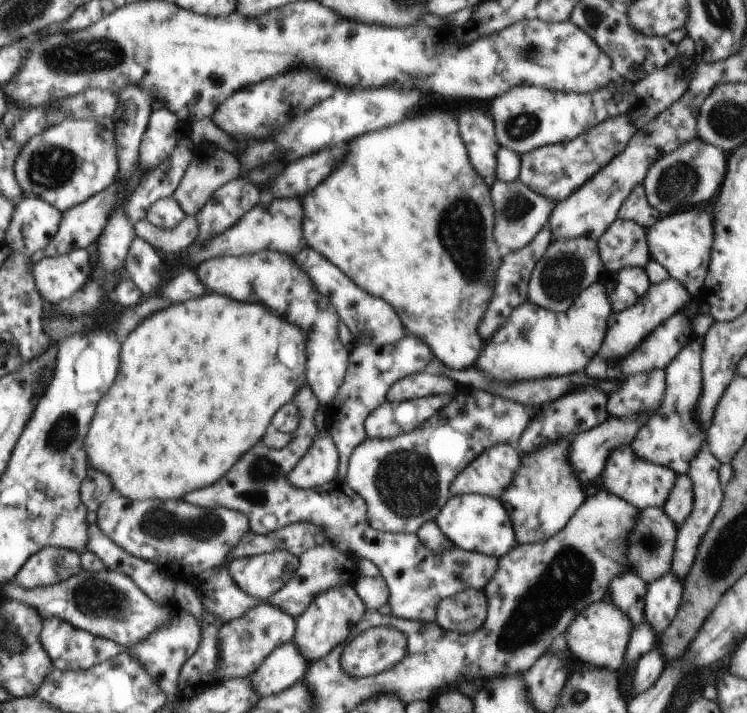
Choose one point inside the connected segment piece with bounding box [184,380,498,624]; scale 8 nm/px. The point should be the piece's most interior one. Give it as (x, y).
(257, 485)

